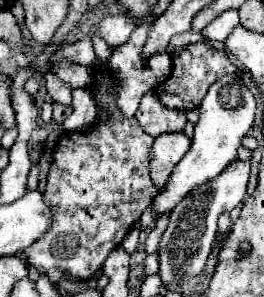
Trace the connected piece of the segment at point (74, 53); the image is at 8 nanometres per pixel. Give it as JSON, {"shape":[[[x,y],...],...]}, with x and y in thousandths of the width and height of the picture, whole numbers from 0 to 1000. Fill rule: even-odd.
{"shape":[[[318,121],[311,135],[295,135],[295,141],[280,141],[280,148],[235,155],[227,175],[212,175],[212,189],[197,195],[197,222],[205,222],[205,215],[227,215],[242,195],[250,195],[258,209],[280,209],[280,215],[341,222],[341,215],[356,209],[356,168],[348,168],[341,128]]]}

